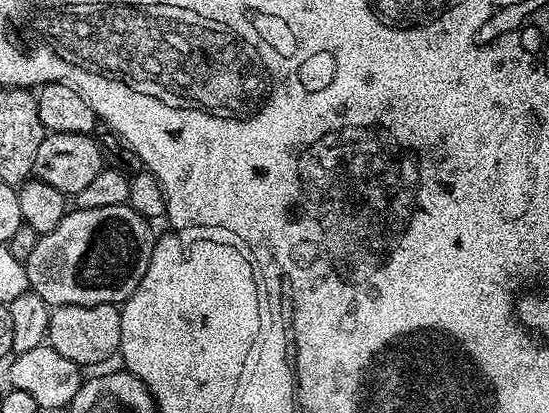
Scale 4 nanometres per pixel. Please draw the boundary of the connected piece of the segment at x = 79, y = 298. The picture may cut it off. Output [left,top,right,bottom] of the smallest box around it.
[24,203,153,306]

